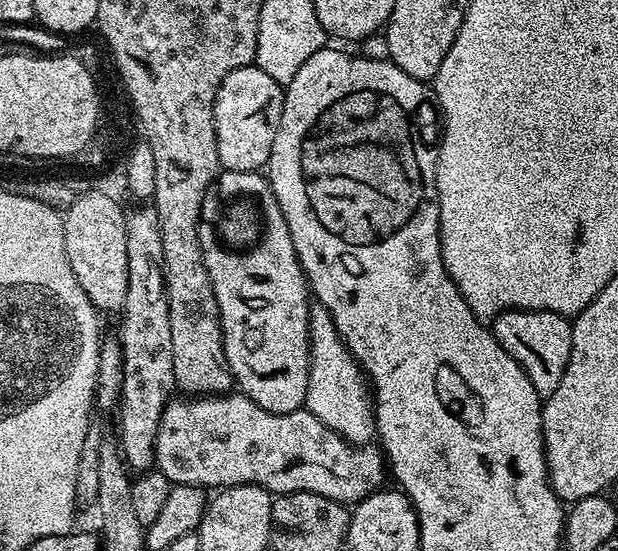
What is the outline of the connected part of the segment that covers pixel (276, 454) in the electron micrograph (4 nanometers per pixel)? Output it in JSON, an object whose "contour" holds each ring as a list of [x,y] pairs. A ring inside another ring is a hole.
{"contour":[[[230,392],[227,394],[222,394],[220,396],[193,396],[188,400],[181,400],[185,402],[177,402],[178,400],[170,401],[169,405],[166,406],[165,411],[163,412],[163,416],[161,417],[161,423],[159,424],[159,432],[157,433],[157,443],[155,444],[155,452],[153,453],[153,457],[155,459],[156,469],[161,471],[163,476],[167,476],[167,480],[170,484],[176,484],[178,486],[199,486],[202,488],[210,488],[209,486],[213,486],[212,488],[224,488],[226,486],[262,486],[263,489],[268,490],[270,494],[276,496],[279,494],[290,494],[291,492],[315,492],[319,496],[327,496],[327,500],[335,500],[336,502],[342,504],[356,504],[362,502],[363,499],[367,497],[368,494],[374,494],[376,490],[382,489],[386,485],[387,482],[387,459],[382,453],[380,449],[376,445],[366,444],[363,446],[354,446],[345,441],[344,438],[340,438],[334,430],[331,428],[327,428],[327,424],[323,424],[319,419],[315,417],[315,415],[310,412],[310,410],[306,410],[304,408],[296,410],[295,412],[287,412],[286,414],[272,414],[271,412],[267,412],[263,408],[259,408],[259,404],[255,404],[251,399],[248,398],[247,395],[242,394],[240,392]]]}

